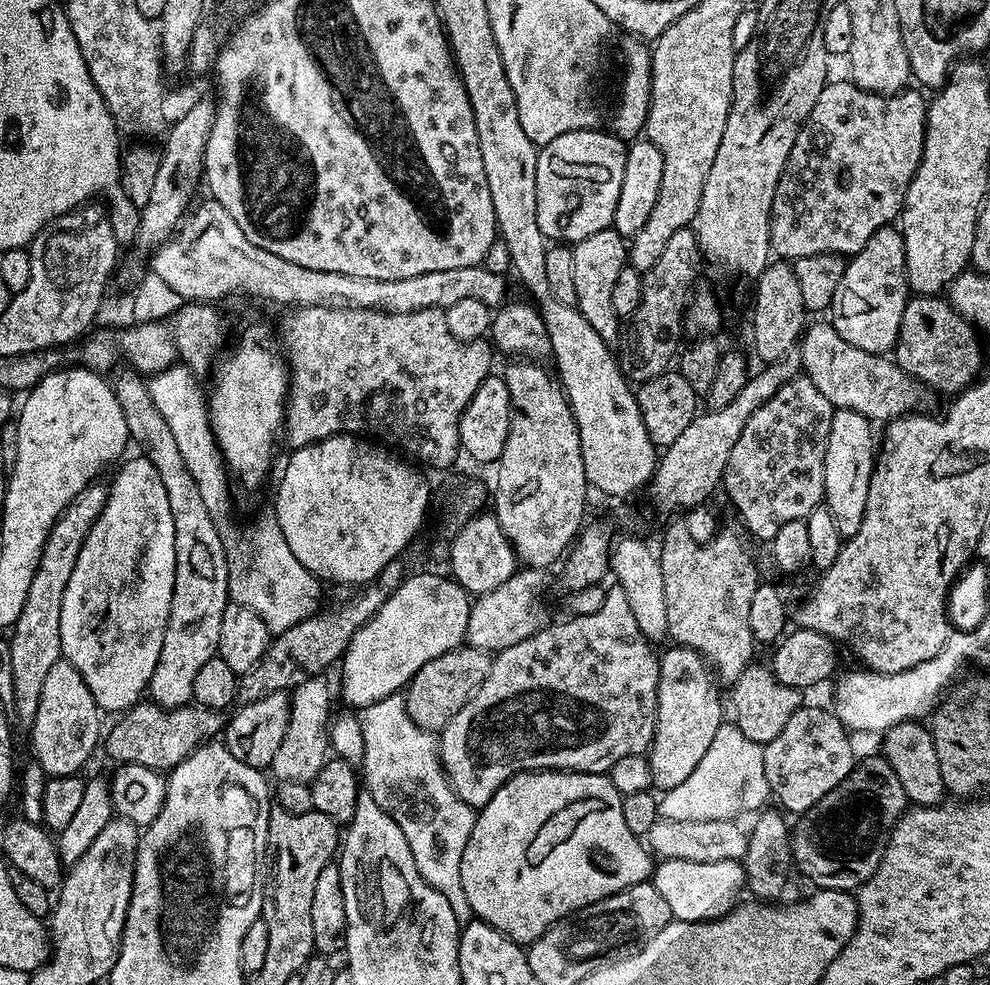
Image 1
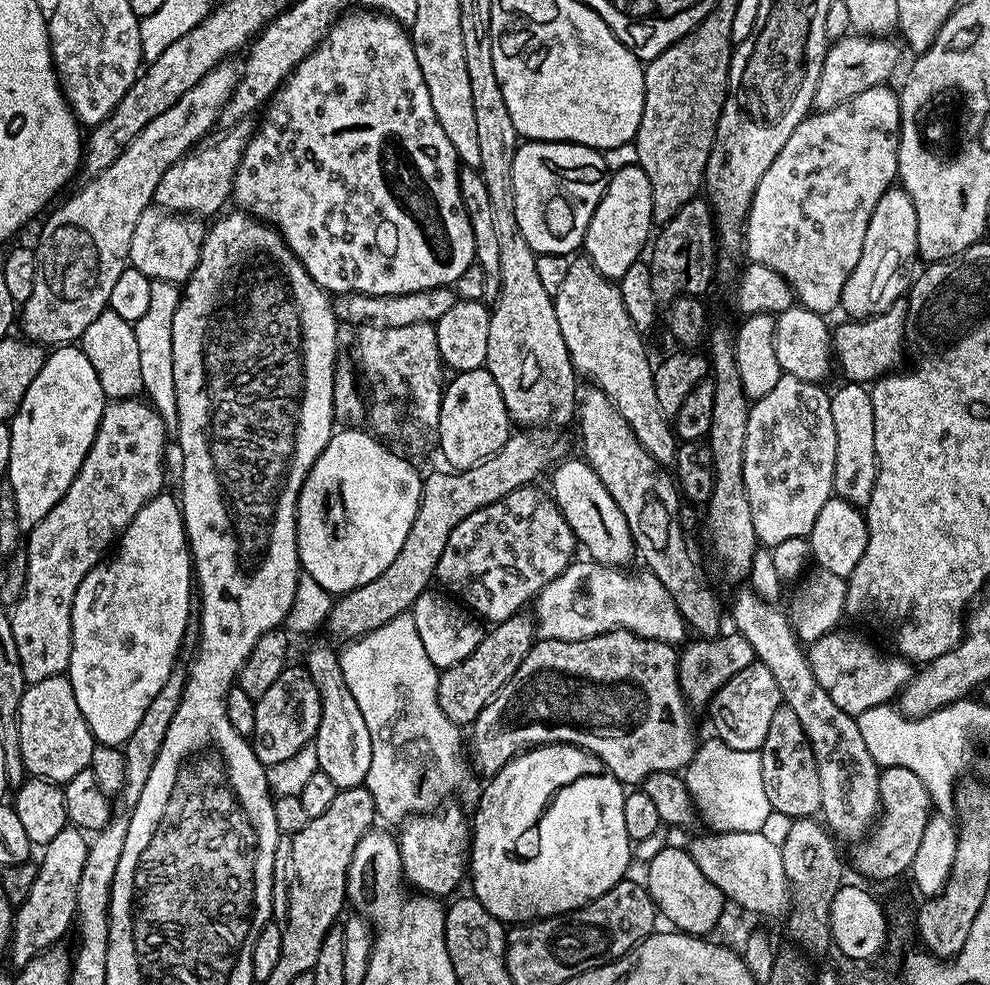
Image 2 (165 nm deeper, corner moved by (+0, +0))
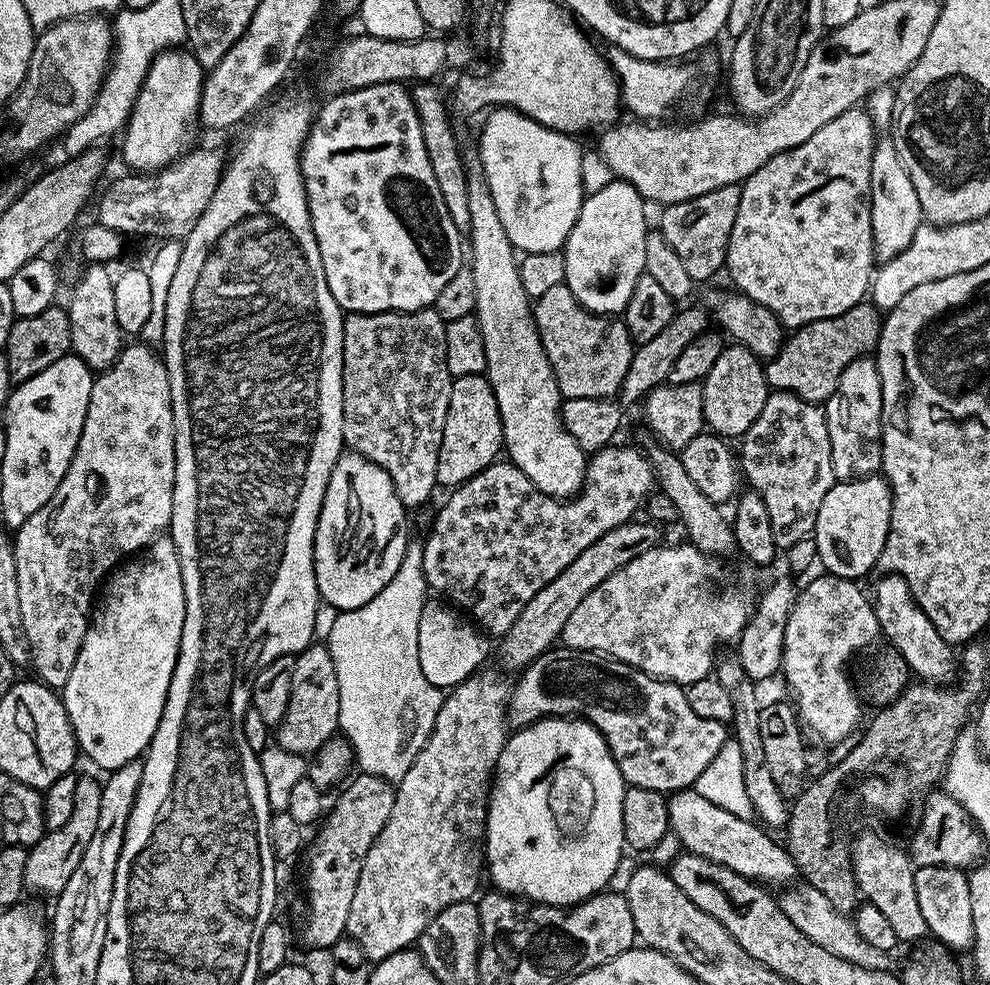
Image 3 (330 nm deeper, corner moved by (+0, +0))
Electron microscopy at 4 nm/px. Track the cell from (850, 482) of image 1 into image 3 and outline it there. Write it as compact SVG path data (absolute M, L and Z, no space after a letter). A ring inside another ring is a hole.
M861 358L850 362L846 370L838 378L838 386L834 394L823 405L826 426L830 434L830 458L834 466L834 474L837 481L859 480L862 476L870 476L881 471L882 465L882 382L878 374L878 366L875 359Z

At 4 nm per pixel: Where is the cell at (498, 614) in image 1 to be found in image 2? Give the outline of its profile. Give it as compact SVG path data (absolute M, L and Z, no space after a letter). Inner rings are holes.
M591 558L573 559L566 570L562 570L562 574L558 574L558 578L554 578L545 586L538 595L534 598L534 605L536 604L536 612L534 611L534 623L536 625L537 637L541 640L561 640L562 642L574 642L575 640L585 640L586 638L594 638L598 634L606 634L621 628L627 632L633 632L635 636L641 636L647 640L661 640L673 646L680 646L685 643L686 625L682 614L678 610L678 606L674 602L674 598L666 590L666 586L662 586L662 582L658 582L658 578L654 578L654 574L647 570L640 570L640 573L628 572L632 570L625 570L624 568L611 568L608 564L598 564Z

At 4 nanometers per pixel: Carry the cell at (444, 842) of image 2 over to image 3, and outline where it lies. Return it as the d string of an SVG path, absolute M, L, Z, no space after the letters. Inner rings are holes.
M477 671L445 695L442 706L438 710L438 718L434 722L434 730L430 734L426 746L422 746L418 758L414 758L410 770L406 770L406 774L395 785L394 810L390 810L390 818L386 818L386 826L382 826L378 838L374 838L374 842L370 846L370 854L366 854L366 862L362 862L362 874L358 874L358 890L354 890L354 902L350 902L347 935L351 936L354 942L358 942L358 946L362 946L362 950L366 950L369 960L373 962L390 958L390 954L395 952L411 949L419 941L426 926L430 926L432 919L438 914L442 914L442 910L446 910L446 906L450 906L454 902L472 900L477 895L476 887L480 884L480 872L482 876L482 869L486 864L490 785L496 771L496 763L504 749L504 742L510 735L507 709L510 695L510 680L509 684L507 680L509 677L503 671L500 671L501 673L484 671Z

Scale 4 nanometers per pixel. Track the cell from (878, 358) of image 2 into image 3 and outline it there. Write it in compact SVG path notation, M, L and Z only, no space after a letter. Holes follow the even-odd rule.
M871 302L855 304L846 314L822 318L795 329L785 339L776 356L764 364L769 389L793 392L811 404L823 405L834 394L838 378L850 362L867 357L880 341L881 309Z

